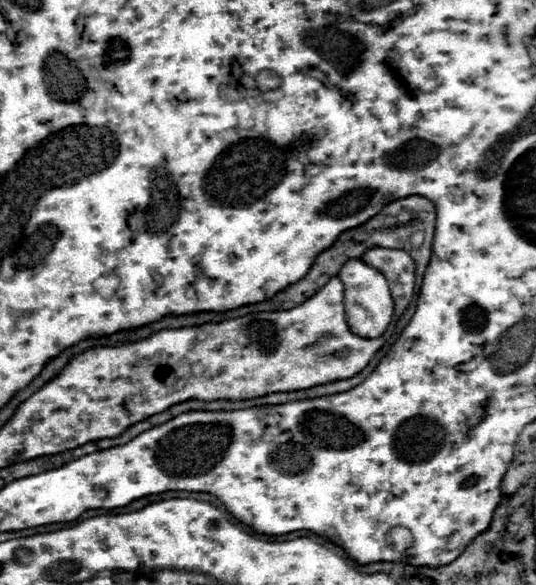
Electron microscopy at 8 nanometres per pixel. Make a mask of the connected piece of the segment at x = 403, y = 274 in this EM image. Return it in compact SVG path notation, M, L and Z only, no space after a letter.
M371 247L363 253L363 261L379 271L383 271L395 303L395 313L392 318L395 323L399 320L411 299L413 299L413 283L415 283L415 265L407 251L399 249L383 249L383 247Z

